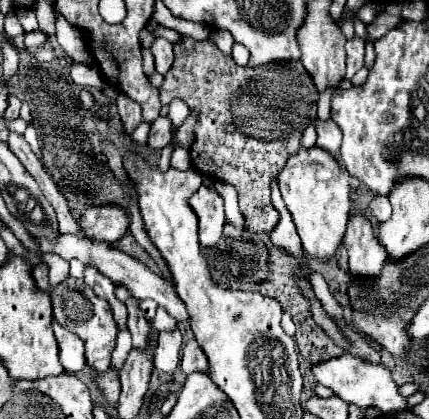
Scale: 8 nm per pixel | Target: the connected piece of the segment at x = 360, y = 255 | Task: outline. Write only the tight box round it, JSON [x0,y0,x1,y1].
[344,215,386,279]

